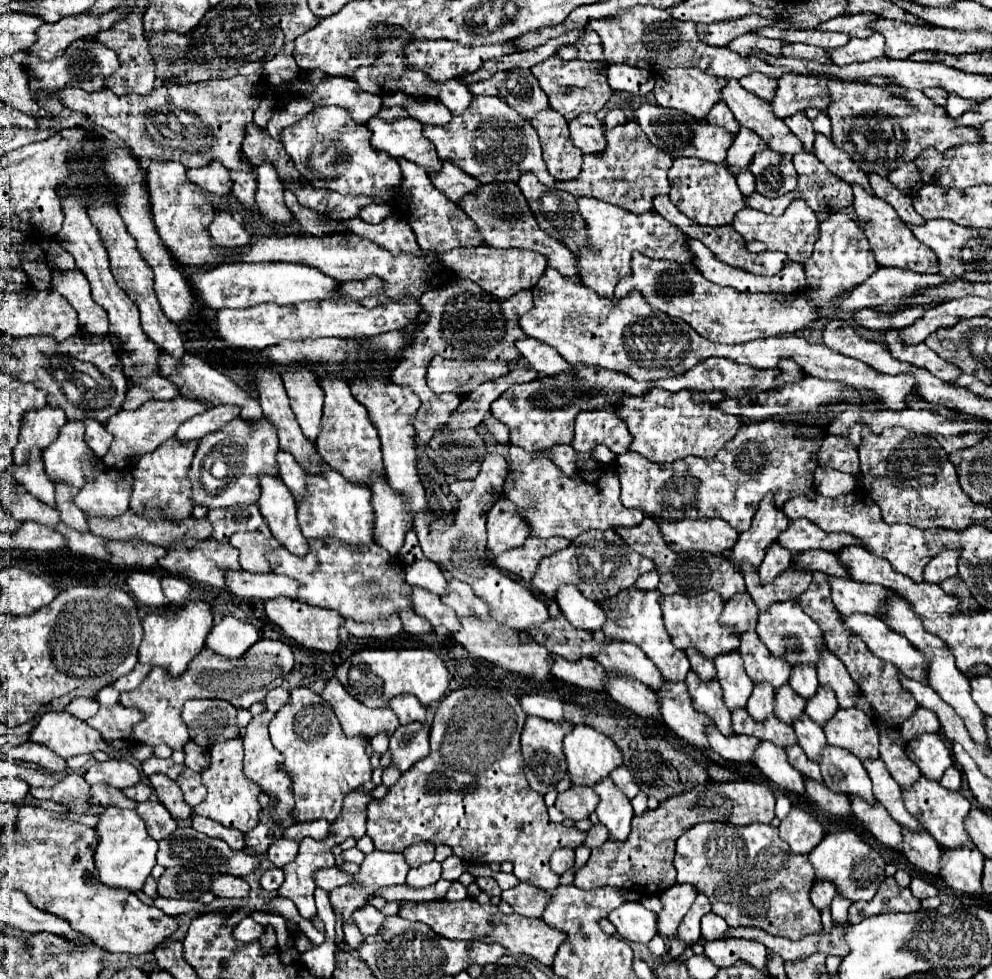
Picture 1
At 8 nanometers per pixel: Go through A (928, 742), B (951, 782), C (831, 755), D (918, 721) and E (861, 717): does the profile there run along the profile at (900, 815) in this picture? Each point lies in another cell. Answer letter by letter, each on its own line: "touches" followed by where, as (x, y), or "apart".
A: apart
B: apart
C: touches (871, 781)
D: apart
E: touches (871, 759)

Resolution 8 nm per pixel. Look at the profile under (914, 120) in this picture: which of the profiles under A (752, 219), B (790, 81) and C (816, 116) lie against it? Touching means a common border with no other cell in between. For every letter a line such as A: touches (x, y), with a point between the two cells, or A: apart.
A: apart
B: touches (828, 93)
C: touches (830, 122)

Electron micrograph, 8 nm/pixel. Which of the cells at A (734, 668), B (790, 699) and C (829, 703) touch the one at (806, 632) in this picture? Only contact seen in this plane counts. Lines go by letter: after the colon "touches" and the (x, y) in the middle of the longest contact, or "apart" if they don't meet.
A: apart
B: apart
C: apart

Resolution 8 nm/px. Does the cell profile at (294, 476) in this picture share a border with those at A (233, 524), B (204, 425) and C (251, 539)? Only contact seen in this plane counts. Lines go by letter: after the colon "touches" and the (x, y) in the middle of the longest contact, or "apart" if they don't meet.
A: apart
B: apart
C: apart

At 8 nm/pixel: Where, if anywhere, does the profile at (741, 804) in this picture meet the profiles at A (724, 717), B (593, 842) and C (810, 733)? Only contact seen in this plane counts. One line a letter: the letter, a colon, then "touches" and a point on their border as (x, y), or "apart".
A: apart
B: touches (600, 845)
C: apart

